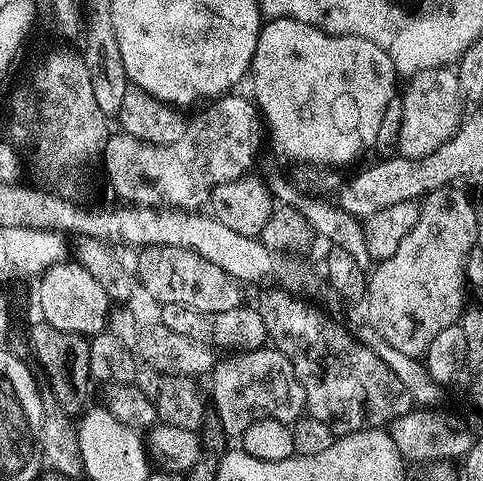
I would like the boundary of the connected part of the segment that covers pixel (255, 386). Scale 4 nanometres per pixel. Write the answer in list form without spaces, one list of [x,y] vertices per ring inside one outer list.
[[[266,346],[250,352],[241,352],[231,360],[221,359],[211,373],[211,408],[217,411],[217,420],[229,436],[240,438],[253,423],[261,419],[274,419],[292,426],[306,415],[303,382],[295,374],[295,366],[278,348]]]

